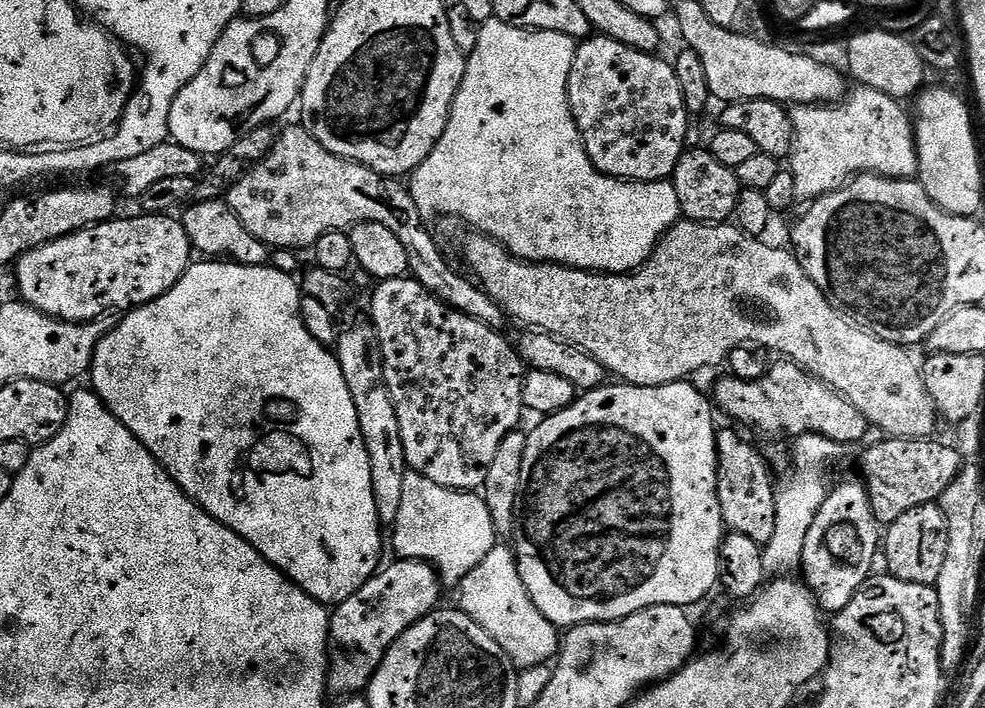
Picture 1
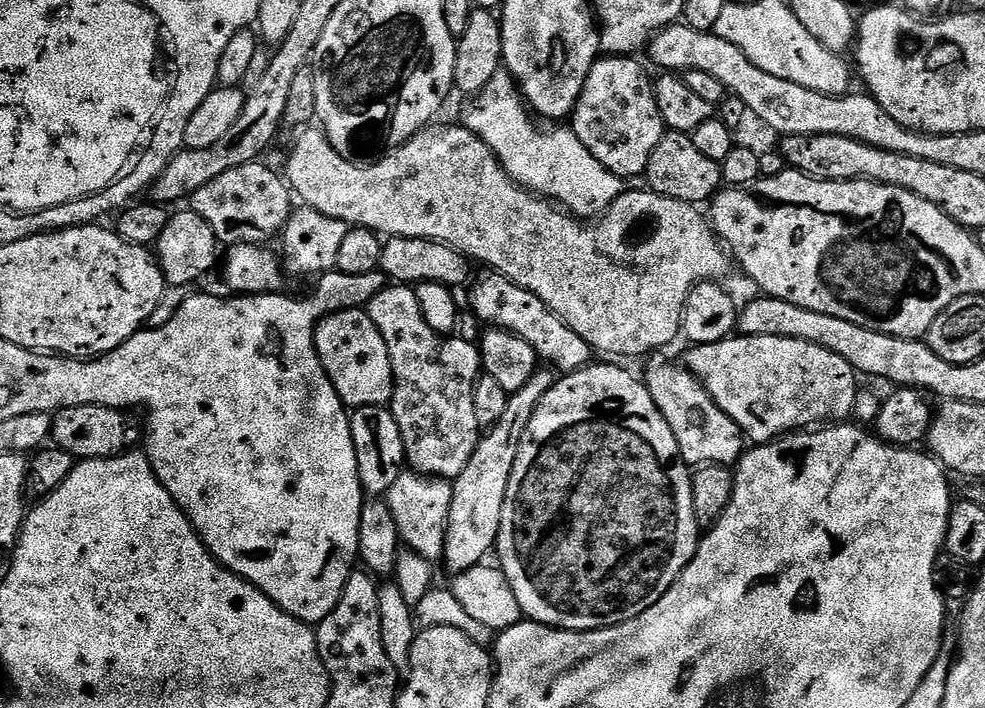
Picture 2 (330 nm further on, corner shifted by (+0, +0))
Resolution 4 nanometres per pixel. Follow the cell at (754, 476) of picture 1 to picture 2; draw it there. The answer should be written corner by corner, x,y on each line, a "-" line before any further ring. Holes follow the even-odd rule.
656,360
648,368
648,373
642,376
648,388
650,398
654,398
654,406
666,418
666,426
674,430
674,438
678,442
680,457
689,466
706,464
726,464
735,466
740,463
740,457
746,451
744,431
723,412
710,398
710,394
702,386
702,382
683,363
672,360

